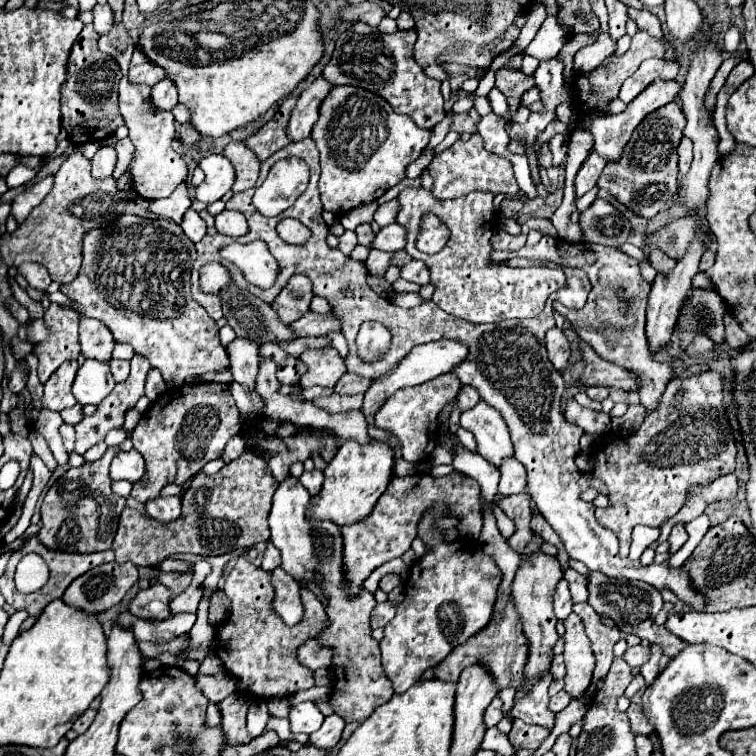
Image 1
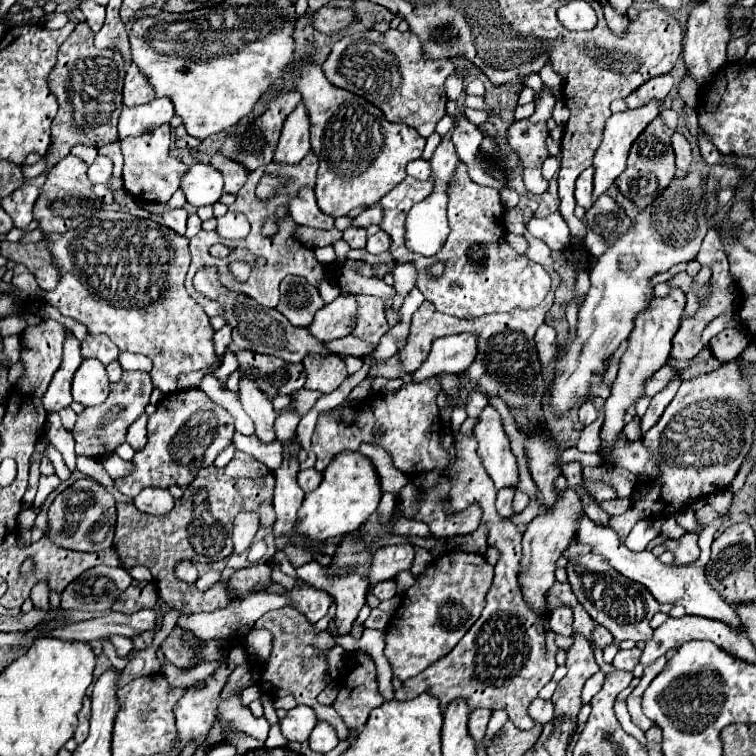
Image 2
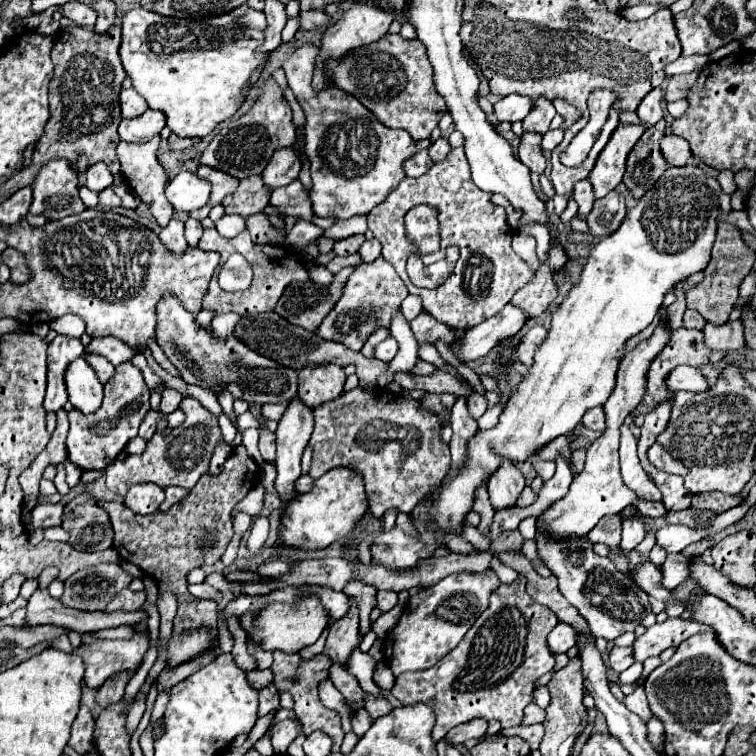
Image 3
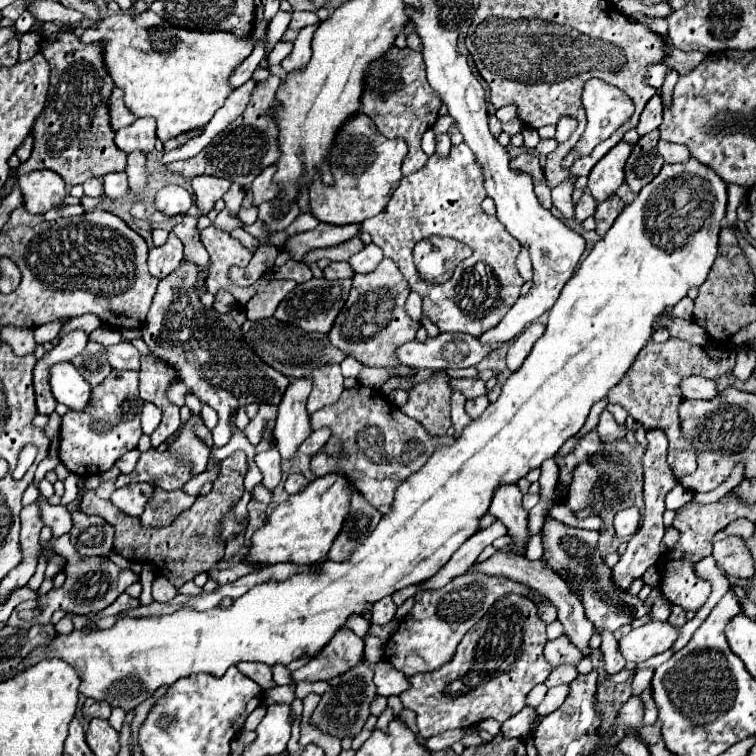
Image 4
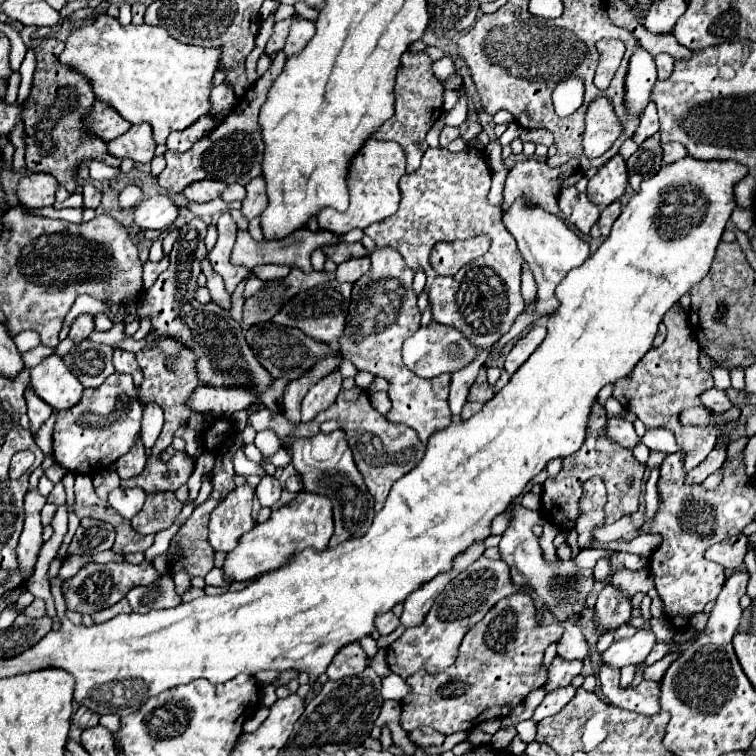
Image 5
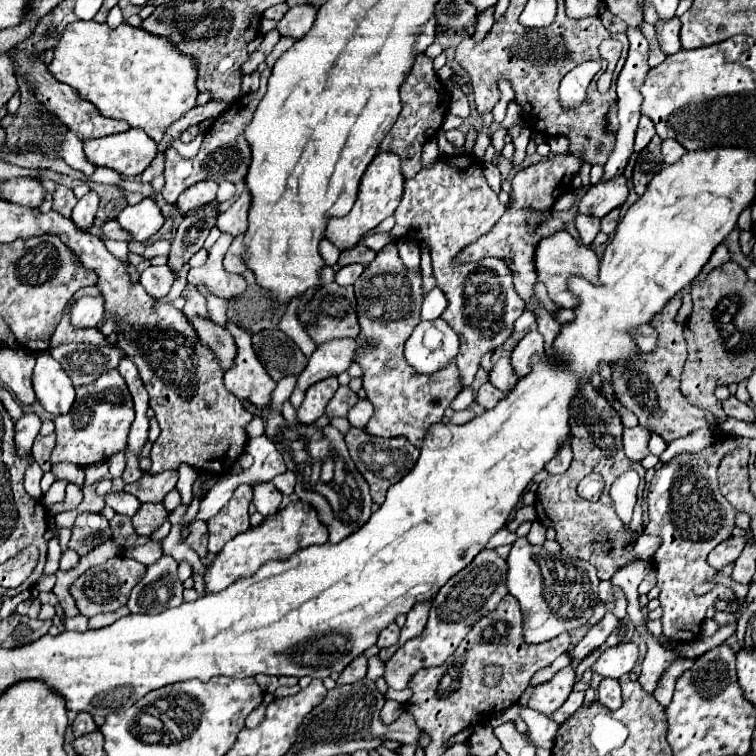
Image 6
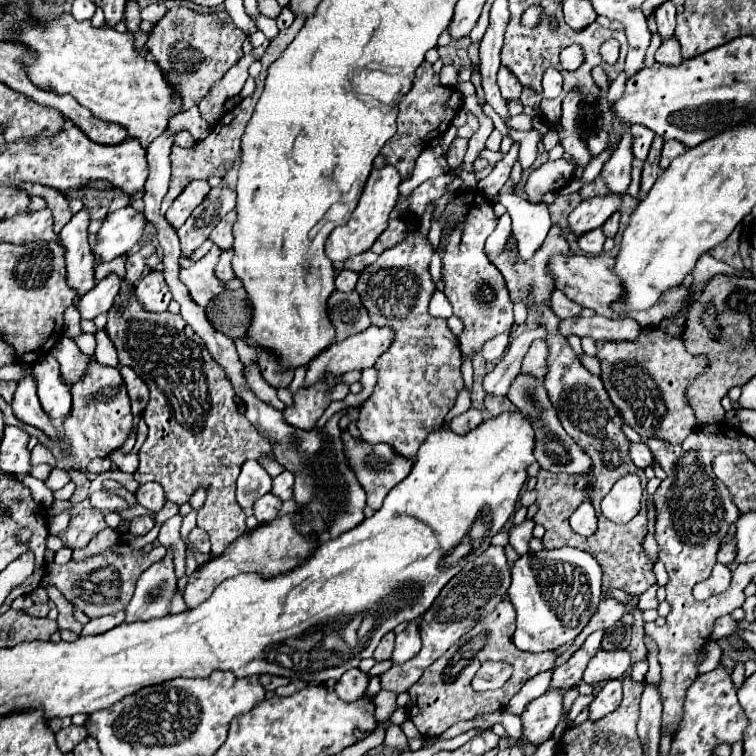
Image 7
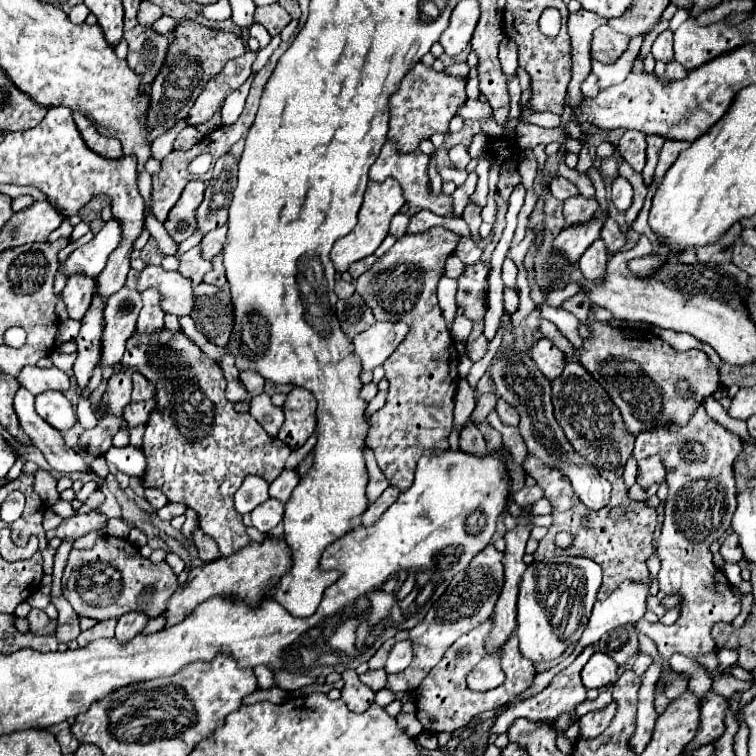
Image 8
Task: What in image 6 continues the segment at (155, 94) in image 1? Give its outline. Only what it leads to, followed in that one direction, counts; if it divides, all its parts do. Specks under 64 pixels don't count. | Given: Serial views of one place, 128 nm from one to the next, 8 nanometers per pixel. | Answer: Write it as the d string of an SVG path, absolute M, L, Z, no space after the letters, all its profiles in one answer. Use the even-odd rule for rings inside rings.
M130 128L124 134L84 142L84 154L94 166L106 166L124 176L138 176L154 160L156 142L144 130Z

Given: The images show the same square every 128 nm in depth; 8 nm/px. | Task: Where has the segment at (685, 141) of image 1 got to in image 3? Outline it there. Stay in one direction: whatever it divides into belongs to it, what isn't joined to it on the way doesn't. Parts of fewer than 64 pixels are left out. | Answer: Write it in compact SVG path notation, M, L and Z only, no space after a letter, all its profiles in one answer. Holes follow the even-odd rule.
M664 134L660 140L660 152L670 166L686 166L692 158L688 142L684 142L684 138L676 138L674 134Z

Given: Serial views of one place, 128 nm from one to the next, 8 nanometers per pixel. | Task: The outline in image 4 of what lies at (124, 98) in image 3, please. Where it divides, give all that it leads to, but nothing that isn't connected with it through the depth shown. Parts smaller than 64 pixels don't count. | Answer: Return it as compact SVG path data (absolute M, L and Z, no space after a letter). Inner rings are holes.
M112 90L110 94L110 126L114 132L118 132L124 126L130 126L136 120L136 116L124 106L120 90Z

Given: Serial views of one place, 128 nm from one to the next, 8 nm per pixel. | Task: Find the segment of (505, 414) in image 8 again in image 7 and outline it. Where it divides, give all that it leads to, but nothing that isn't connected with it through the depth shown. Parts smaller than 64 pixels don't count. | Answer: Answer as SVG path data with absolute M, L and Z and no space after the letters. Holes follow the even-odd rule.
M486 396L486 400L484 400L484 404L486 404L486 410L492 414L492 416L500 416L502 412L514 412L516 410L516 406L512 406L512 402L510 400L496 400L494 396Z

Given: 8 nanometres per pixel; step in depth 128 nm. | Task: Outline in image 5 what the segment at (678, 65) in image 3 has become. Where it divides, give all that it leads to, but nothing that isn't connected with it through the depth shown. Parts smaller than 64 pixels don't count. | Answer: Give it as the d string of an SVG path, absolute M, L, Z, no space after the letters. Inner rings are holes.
M638 46L630 58L624 82L624 106L630 114L640 116L644 112L656 80L656 64L652 54Z

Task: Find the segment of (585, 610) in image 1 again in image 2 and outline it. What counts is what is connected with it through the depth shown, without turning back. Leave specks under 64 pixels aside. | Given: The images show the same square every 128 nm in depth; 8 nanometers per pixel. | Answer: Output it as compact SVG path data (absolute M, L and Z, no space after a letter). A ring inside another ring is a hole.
M596 626L596 630L592 632L592 638L594 638L594 644L600 646L600 648L604 648L604 646L608 646L608 644L614 642L612 634L606 628L602 628L602 626ZM596 672L586 684L584 684L584 690L582 690L582 702L588 704L592 700L592 696L602 688L602 682L604 682L604 674L602 672Z

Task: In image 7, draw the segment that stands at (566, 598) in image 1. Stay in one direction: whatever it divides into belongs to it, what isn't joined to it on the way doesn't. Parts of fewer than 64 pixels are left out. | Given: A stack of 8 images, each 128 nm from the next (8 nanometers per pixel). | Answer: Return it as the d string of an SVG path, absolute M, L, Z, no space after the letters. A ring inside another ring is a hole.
M548 690L544 696L532 700L522 712L522 742L540 746L546 742L562 716L562 694L560 690Z

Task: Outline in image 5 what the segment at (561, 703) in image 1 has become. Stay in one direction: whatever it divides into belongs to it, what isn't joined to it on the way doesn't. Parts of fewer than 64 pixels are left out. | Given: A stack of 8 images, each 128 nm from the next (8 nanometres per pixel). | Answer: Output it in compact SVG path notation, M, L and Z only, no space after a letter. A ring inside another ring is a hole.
M512 726L512 728L506 728L506 730L498 730L498 732L492 736L490 746L492 746L494 750L504 750L504 748L512 742L514 736L516 736L516 728L514 728L514 726Z

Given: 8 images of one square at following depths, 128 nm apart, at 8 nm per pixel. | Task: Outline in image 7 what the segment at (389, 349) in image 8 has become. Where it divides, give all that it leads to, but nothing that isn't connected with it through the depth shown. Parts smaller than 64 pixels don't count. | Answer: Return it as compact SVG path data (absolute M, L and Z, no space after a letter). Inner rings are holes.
M370 326L364 332L358 332L342 342L336 342L332 348L324 350L310 362L310 368L306 370L306 386L322 380L324 372L340 376L350 370L364 370L374 366L376 360L390 348L392 340L392 328L388 330L388 326Z

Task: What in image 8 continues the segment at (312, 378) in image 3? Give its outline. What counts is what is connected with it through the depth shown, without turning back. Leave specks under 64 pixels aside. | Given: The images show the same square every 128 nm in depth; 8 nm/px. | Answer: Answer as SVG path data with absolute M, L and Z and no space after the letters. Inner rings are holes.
M294 388L294 390L286 396L286 402L284 402L282 410L284 410L286 420L284 420L282 428L280 428L278 440L284 442L290 450L296 450L296 448L300 448L300 446L312 436L312 432L316 430L316 400L312 398L312 394L308 394L308 390L304 390L304 388Z

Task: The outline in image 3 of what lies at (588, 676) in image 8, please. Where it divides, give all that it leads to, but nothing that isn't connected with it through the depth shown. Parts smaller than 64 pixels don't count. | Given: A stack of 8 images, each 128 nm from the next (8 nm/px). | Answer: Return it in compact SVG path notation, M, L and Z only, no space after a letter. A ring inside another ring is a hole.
M668 618L662 624L654 624L646 628L642 636L636 636L632 644L634 660L644 662L650 656L660 656L666 648L680 646L686 638L700 634L702 630L712 630L712 628L696 620L684 620L684 618Z

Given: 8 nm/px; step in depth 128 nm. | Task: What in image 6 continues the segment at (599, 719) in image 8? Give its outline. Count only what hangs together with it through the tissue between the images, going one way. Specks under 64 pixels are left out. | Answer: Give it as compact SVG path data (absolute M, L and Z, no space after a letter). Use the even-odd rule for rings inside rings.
M604 678L598 688L598 702L606 706L608 710L618 710L622 706L622 696L620 696L620 682Z

